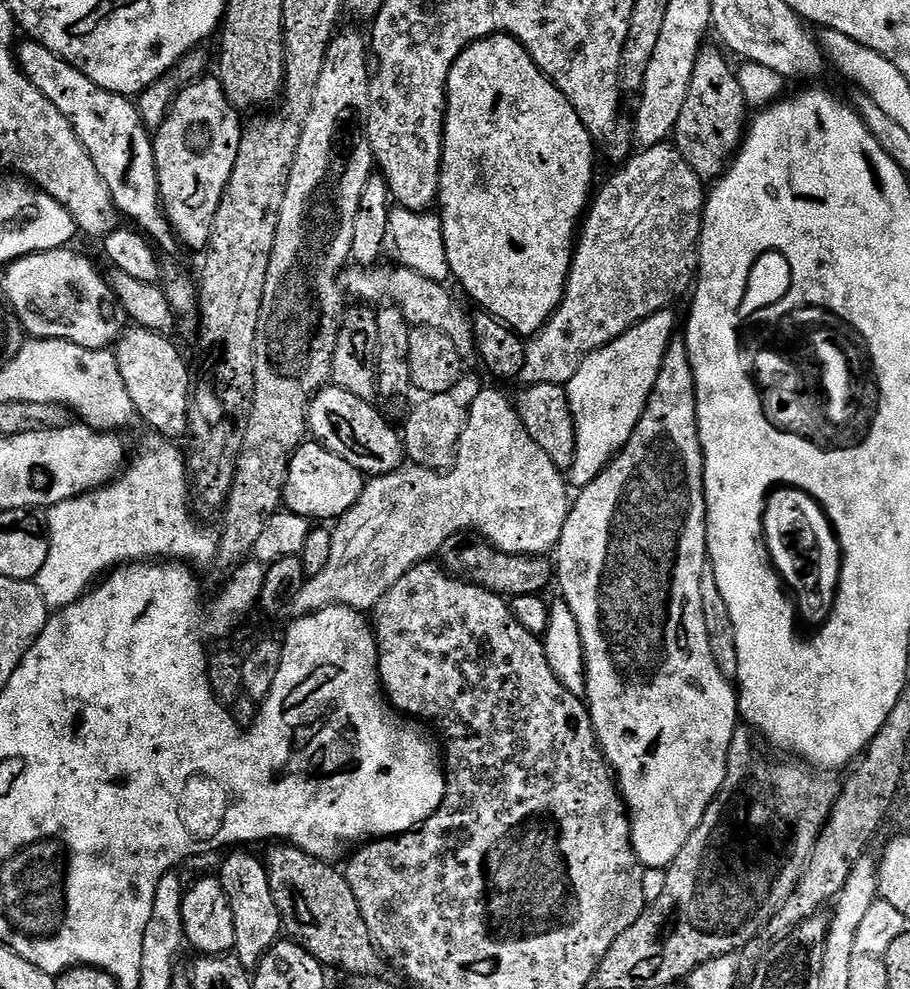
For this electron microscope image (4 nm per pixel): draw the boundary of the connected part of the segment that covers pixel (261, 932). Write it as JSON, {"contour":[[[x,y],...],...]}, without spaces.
{"contour":[[[232,850],[227,853],[224,865],[218,871],[218,879],[228,899],[234,916],[235,959],[249,970],[255,969],[260,960],[281,939],[282,925],[274,896],[270,894],[268,870],[263,859],[251,856],[248,850]]]}

